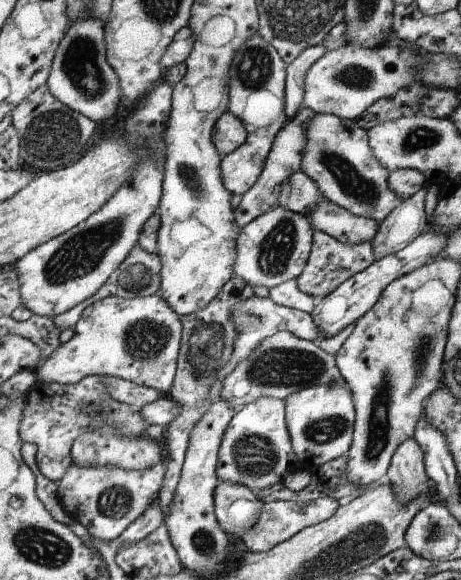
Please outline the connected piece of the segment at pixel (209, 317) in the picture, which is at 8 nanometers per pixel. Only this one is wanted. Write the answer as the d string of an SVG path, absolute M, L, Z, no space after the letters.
M233 277L219 293L219 296L210 302L209 306L182 317L183 340L177 369L177 376L171 391L170 398L181 405L182 414L178 416L167 428L163 446L167 466L163 488L159 494L161 506L167 519L167 512L173 505L175 493L180 483L181 473L190 445L194 428L201 422L214 404L213 387L218 383L220 372L225 368L226 362L231 362L237 338L236 324L233 310L243 301L254 297L254 288L249 286L242 278Z

